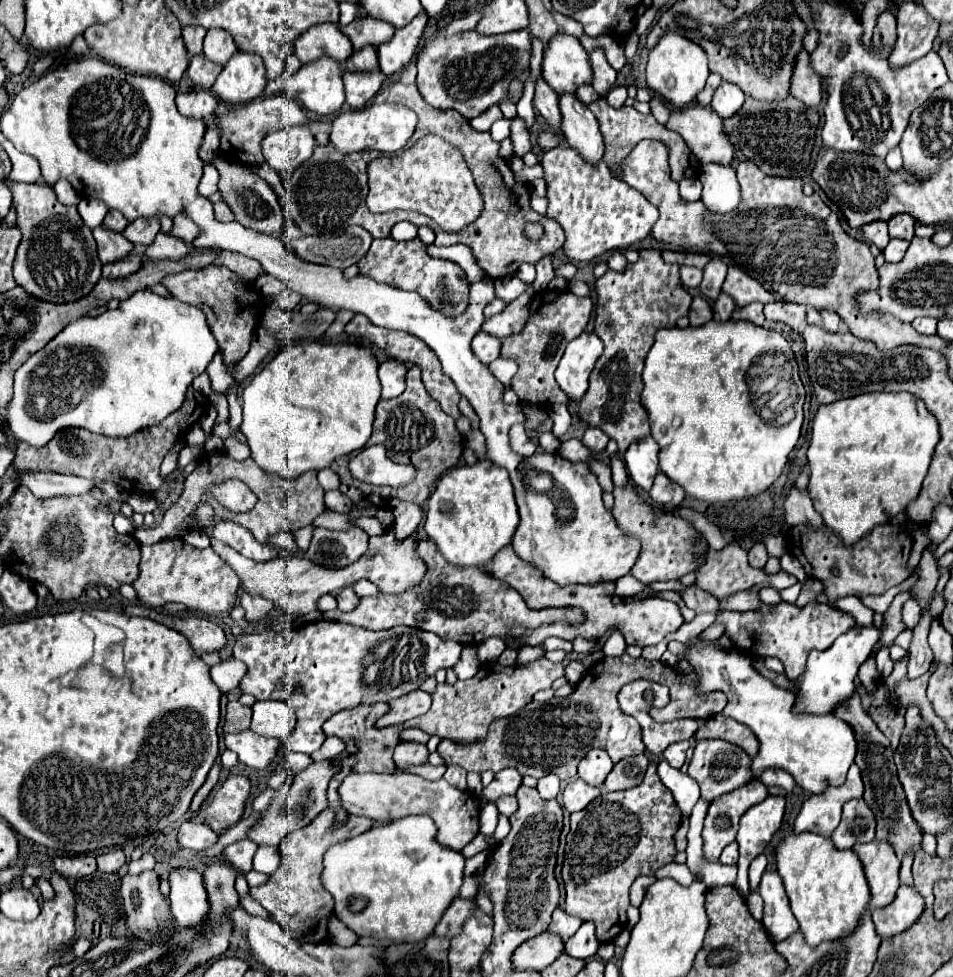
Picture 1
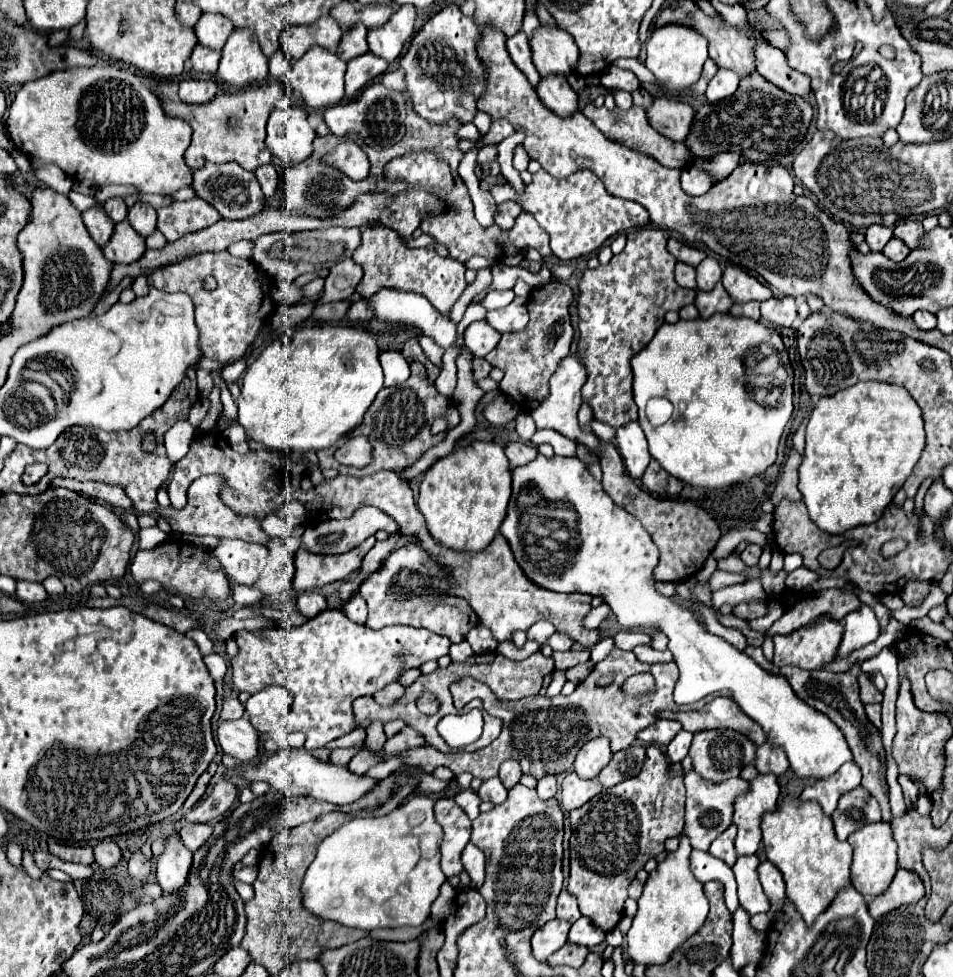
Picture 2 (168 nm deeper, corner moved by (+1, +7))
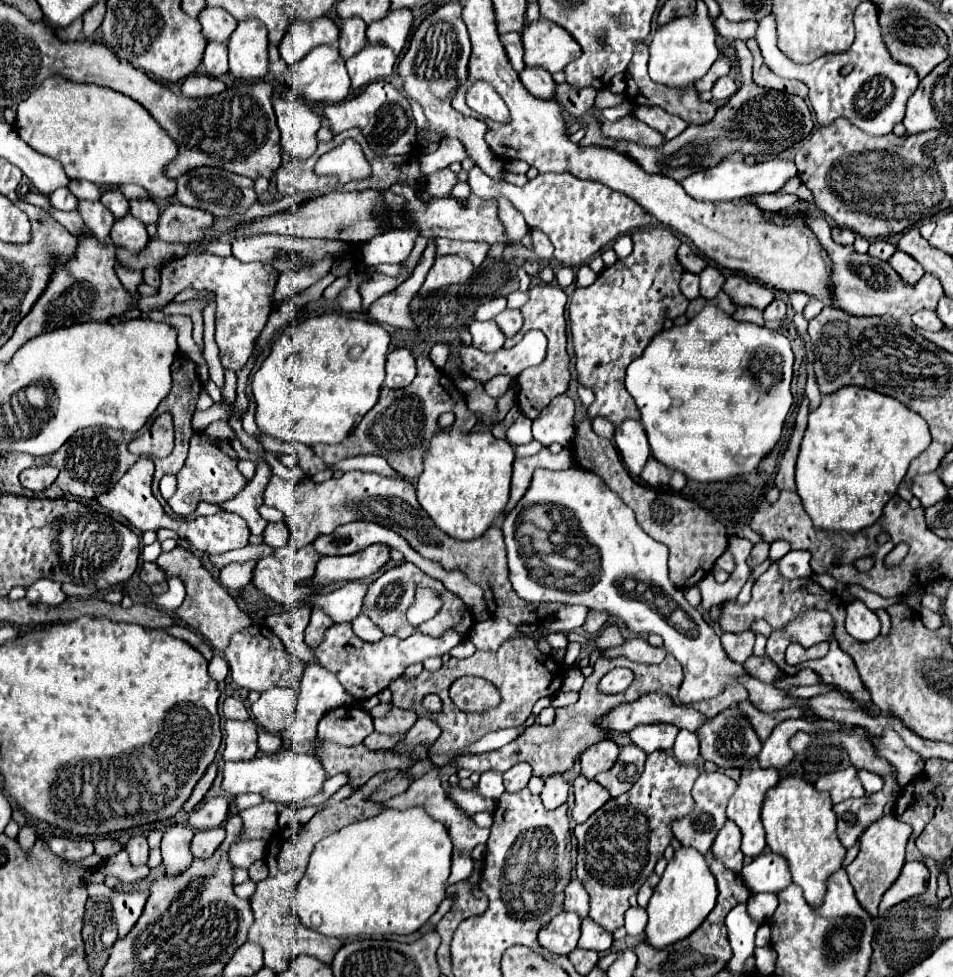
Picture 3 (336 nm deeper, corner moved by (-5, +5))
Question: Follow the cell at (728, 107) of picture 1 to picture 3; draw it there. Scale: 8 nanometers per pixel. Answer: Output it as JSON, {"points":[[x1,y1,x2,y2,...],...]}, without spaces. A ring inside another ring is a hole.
{"points":[[721,77,715,85,713,85,713,99,715,101,719,101,719,99,729,99,735,91,737,91,737,85,735,85,735,81,731,79,731,77]]}

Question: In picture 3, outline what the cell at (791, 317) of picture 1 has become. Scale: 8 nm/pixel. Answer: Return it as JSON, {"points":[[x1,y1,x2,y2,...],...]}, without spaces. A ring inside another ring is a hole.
{"points":[[775,299,775,301,763,311,763,317,765,317,765,321,777,321,777,319,783,319,783,317,785,317,785,311,787,311,785,301]]}

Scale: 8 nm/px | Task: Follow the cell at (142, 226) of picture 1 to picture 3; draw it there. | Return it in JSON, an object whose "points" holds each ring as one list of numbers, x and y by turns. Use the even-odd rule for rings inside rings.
{"points":[[131,199,129,207,131,207,131,215,137,217,139,221,143,221,145,225,157,223,157,219,159,219,159,209,153,199]]}

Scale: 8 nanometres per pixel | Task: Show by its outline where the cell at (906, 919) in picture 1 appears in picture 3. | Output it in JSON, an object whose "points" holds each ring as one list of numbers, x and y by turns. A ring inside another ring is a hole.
{"points":[[907,861,903,865,897,881,883,895,879,911,883,913,893,905,897,905,897,903,901,903,913,895,923,893,927,887,927,879,929,879,929,869,925,867,923,861]]}

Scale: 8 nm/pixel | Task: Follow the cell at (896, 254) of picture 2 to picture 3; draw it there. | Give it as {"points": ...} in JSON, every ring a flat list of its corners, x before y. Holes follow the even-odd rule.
{"points":[[895,251,895,255,889,259,889,265,897,271,901,281,909,287,913,287,925,273,923,267,915,263,915,259,911,259,909,255,903,255,903,251]]}

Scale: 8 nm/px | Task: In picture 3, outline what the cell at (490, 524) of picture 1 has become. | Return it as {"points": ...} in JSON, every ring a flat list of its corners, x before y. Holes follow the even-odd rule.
{"points":[[443,429,431,439,423,455,417,499,443,533,461,541,477,539,491,523,503,517,503,507,509,501,513,459,513,447,505,439,495,439,491,431,463,433,457,429]]}

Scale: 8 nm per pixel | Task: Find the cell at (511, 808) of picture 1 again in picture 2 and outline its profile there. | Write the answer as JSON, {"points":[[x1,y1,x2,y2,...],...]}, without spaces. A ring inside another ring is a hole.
{"points":[[493,777,493,779,487,779,483,781,481,789,477,791,477,795,483,799,483,801,491,801,491,803,503,803,507,799,507,789,503,787,503,783,499,781,499,777]]}

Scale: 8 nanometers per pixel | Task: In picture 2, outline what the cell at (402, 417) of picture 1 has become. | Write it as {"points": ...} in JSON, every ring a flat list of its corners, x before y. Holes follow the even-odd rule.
{"points":[[411,363,411,377,409,377,409,381,405,381,405,385,399,385,399,387,381,389,379,395,377,395,377,399,373,401,373,405,365,413,363,423,353,431,357,435,369,437,369,441,371,441,371,445,375,449,375,461,371,465,367,465,365,469,361,469,361,471,351,469,351,467,343,467,343,465,339,465,333,459,331,451,335,451,335,447,331,447,331,449,317,451,317,457,321,461,321,469,333,467,339,473,355,475,355,477,367,477,367,475,373,475,373,473,377,473,381,469,393,469,395,473,403,473,427,449,435,447,439,441,445,439,447,431,443,431,439,435,431,433,431,425,433,425,433,421,437,417,445,417,447,423,449,423,449,429,453,429,459,423,459,411,457,411,457,407,449,399,445,399,443,395,439,395,439,391,427,381,425,367,421,363]]}

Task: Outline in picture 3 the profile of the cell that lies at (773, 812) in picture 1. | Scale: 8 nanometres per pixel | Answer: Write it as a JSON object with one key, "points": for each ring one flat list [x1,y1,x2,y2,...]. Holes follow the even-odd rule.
{"points":[[749,763,741,767,741,777,737,779,737,789,733,797,727,803,727,817,735,821,735,825,741,829,743,841,741,841,741,851,749,857,757,857,765,849,765,831,761,823,761,805,765,799,767,789,775,787,779,783,779,773,775,769,761,769,757,763]]}

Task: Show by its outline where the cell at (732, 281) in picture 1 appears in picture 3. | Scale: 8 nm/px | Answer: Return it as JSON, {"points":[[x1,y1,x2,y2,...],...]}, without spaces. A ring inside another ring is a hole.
{"points":[[731,275,725,285,723,291,731,297,731,301,739,307,757,307,757,309,765,309,771,301,773,301,773,291,765,285,759,283,751,283,741,275]]}

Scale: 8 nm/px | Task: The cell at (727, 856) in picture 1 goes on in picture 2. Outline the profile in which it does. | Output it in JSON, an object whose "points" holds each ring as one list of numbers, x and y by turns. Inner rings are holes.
{"points":[[731,825,721,837,717,837,713,841,713,845,709,847,709,853,713,853,715,857,723,859,727,865,733,865,735,859,737,859,737,853,735,853,735,847,733,847,733,839,735,839,735,825]]}

